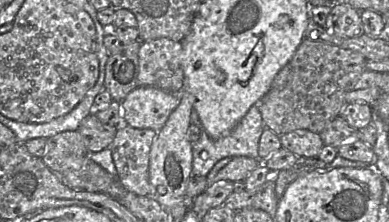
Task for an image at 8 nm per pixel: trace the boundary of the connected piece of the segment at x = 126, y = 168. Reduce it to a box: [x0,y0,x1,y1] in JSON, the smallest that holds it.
[109,120,155,198]

